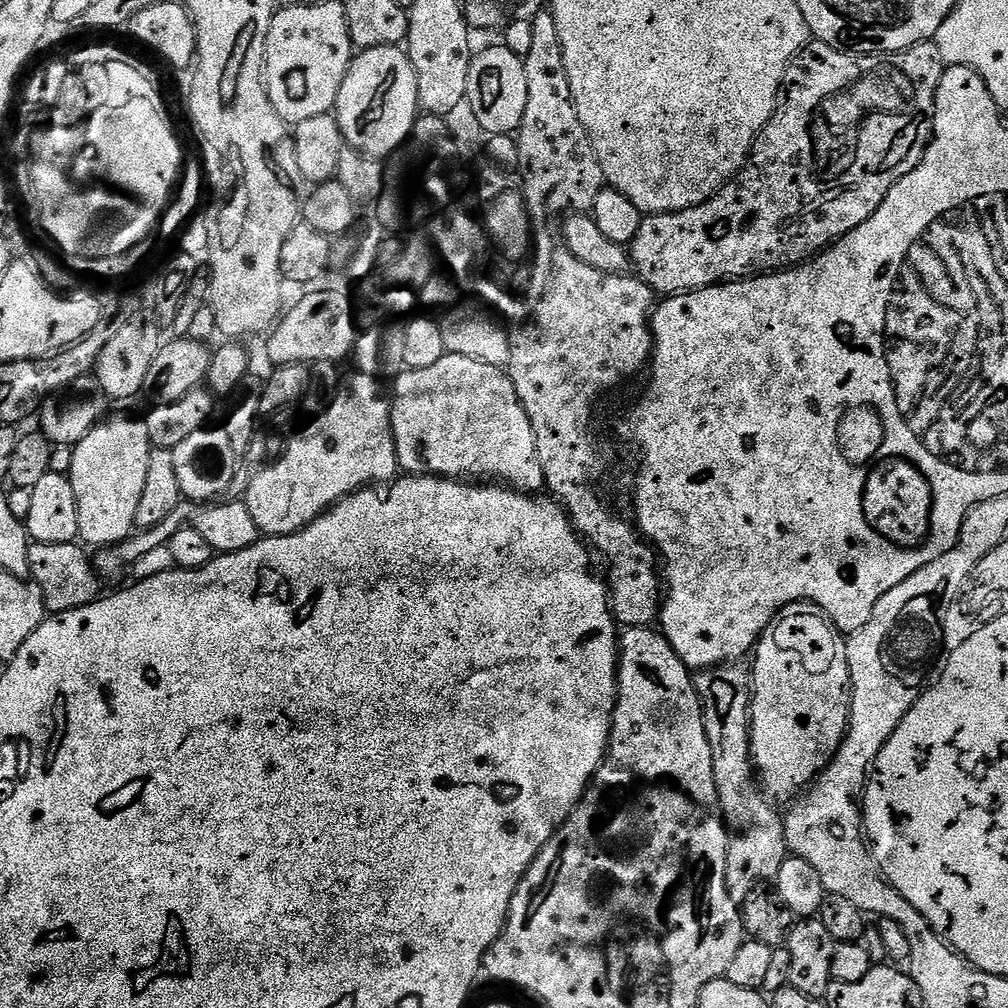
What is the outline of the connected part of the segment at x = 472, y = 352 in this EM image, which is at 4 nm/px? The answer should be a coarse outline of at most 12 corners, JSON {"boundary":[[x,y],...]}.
{"boundary":[[484,280],[442,320],[446,352],[510,358],[510,296]]}

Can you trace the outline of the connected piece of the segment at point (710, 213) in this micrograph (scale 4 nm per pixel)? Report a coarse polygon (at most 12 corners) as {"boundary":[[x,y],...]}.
{"boundary":[[934,42],[788,63],[748,163],[641,219],[665,297],[804,263],[926,155]]}

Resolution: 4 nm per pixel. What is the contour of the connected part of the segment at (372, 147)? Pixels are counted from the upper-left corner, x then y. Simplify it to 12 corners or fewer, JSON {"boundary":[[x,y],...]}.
{"boundary":[[403,47],[353,55],[334,109],[347,147],[391,157],[420,111]]}

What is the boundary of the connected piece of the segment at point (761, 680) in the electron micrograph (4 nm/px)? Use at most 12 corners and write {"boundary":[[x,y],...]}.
{"boundary":[[785,610],[754,649],[752,766],[791,801],[852,709],[848,645]]}

